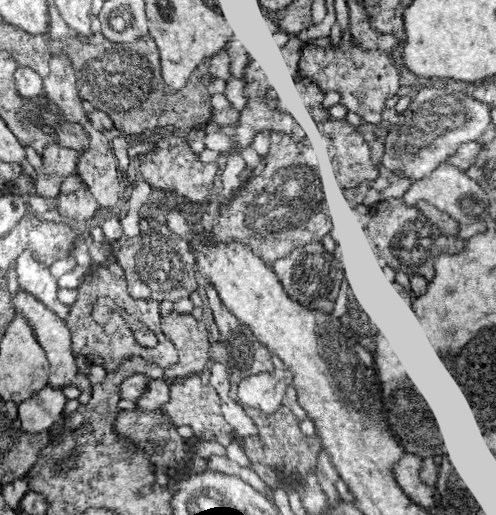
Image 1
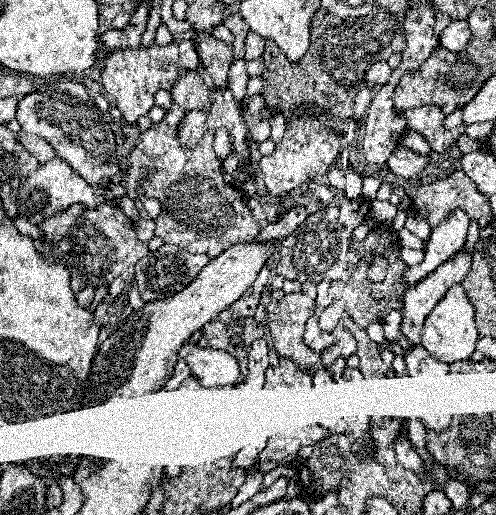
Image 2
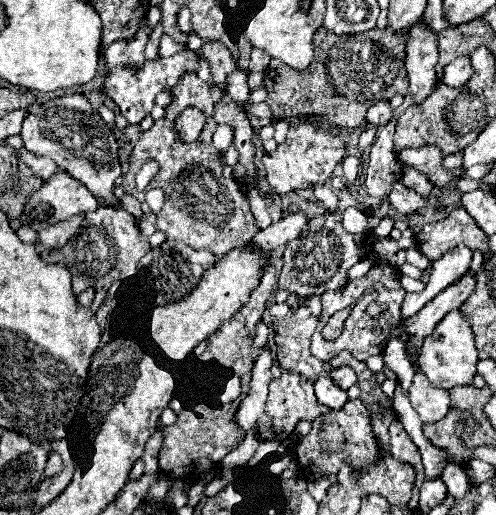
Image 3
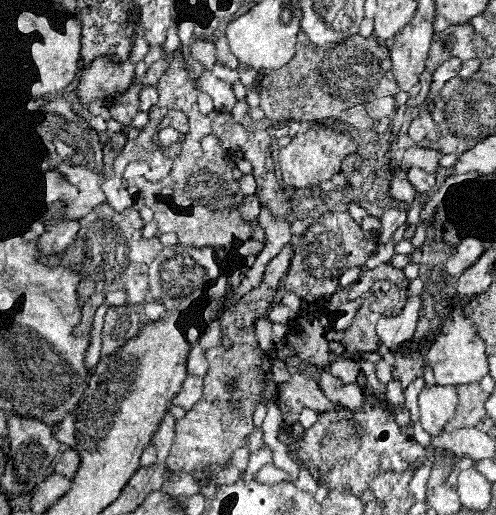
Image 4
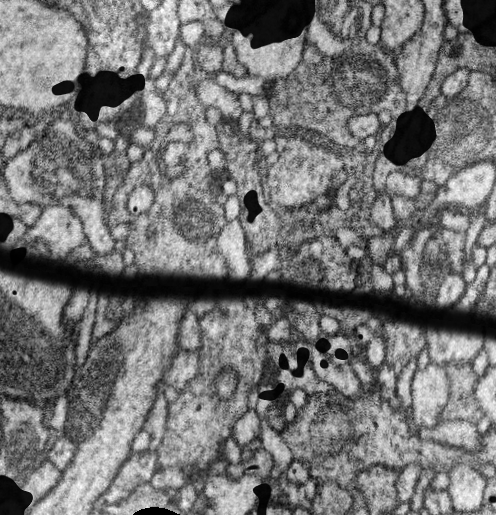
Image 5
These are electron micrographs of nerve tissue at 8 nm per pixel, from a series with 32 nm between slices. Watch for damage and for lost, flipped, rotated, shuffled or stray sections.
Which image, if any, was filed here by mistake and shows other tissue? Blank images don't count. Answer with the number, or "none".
none

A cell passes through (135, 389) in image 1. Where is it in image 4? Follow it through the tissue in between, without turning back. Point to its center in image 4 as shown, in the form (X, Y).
(347, 370)

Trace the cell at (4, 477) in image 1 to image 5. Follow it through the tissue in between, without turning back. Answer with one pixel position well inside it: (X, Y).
(461, 397)

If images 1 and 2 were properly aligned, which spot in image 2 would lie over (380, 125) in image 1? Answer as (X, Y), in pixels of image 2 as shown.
(121, 126)

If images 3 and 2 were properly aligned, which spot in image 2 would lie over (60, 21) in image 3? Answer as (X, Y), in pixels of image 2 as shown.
(55, 6)

